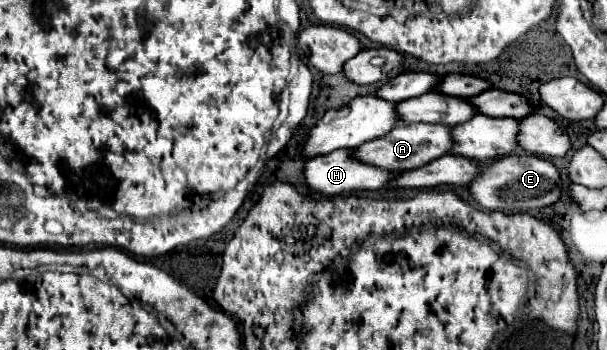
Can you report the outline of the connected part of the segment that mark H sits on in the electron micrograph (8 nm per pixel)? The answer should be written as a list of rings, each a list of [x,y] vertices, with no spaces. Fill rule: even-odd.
[[[340,150],[340,152],[330,152],[326,156],[316,156],[306,162],[302,168],[304,174],[304,184],[310,190],[310,194],[324,194],[324,196],[348,196],[354,192],[362,190],[378,190],[382,188],[392,176],[398,176],[400,172],[380,172],[378,168],[368,168],[368,164],[356,164],[348,156],[352,150]]]

